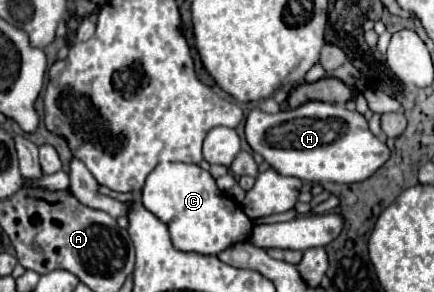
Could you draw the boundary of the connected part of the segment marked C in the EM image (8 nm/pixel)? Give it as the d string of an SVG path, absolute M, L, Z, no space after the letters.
M157 164L143 184L141 202L153 216L167 224L173 246L181 252L217 256L229 246L249 240L253 232L253 220L243 212L243 206L227 192L221 192L215 178L197 164Z

